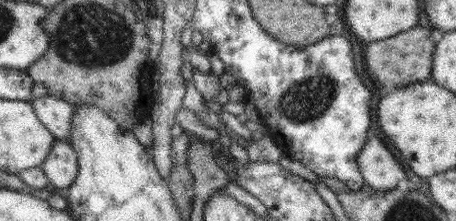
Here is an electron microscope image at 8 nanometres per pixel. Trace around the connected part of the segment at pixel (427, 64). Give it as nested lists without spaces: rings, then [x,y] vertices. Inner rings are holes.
[[[416,25],[412,29],[368,45],[364,51],[368,75],[380,85],[392,83],[400,88],[430,79],[433,64],[432,51],[434,51],[434,40],[430,37],[430,32],[427,28]]]

